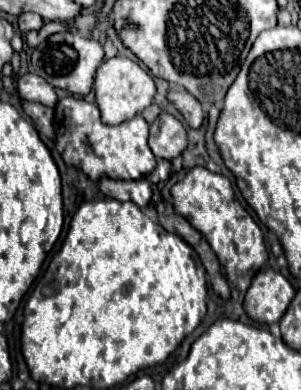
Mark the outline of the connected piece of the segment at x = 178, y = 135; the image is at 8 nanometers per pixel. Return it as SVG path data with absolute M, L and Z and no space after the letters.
M162 112L150 126L148 146L156 158L174 160L182 156L182 152L188 146L188 136L182 122L172 114Z

